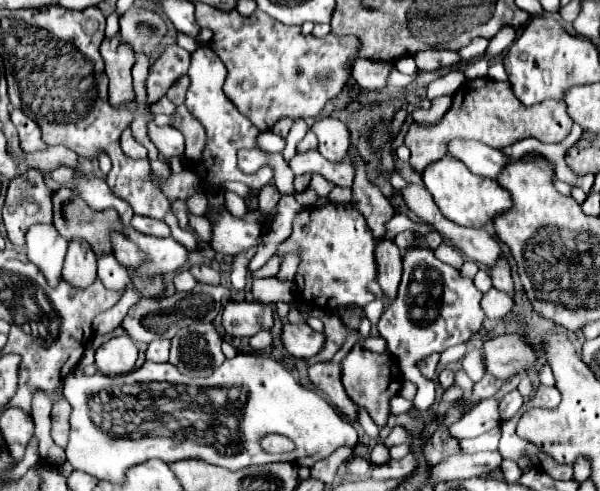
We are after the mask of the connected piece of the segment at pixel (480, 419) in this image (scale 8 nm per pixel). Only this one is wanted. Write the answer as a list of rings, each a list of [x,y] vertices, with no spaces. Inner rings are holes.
[[[513,375],[513,377],[509,379],[509,383],[507,383],[495,397],[479,401],[479,403],[477,403],[473,409],[469,409],[457,423],[453,423],[453,425],[449,427],[451,435],[457,437],[457,439],[479,437],[479,435],[483,435],[483,433],[491,431],[493,427],[499,427],[499,413],[497,413],[499,399],[501,399],[505,393],[517,389],[517,385],[519,385],[519,377]]]

